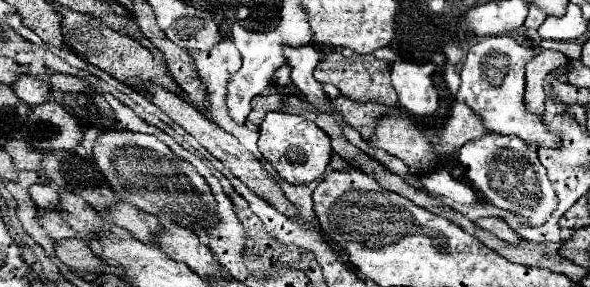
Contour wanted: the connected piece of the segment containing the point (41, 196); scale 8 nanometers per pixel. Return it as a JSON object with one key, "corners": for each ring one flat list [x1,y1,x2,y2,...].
{"corners":[[33,185,29,193,39,209,57,209,59,205,59,191,51,185]]}

